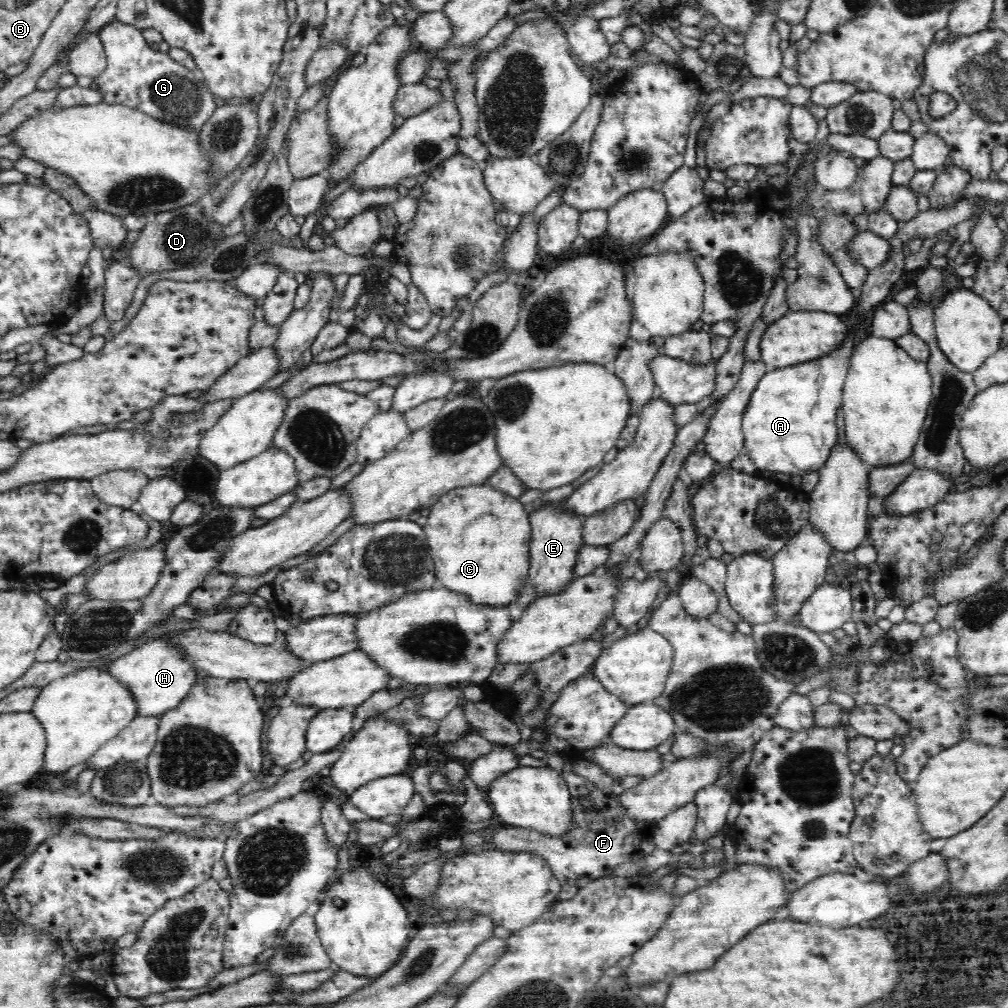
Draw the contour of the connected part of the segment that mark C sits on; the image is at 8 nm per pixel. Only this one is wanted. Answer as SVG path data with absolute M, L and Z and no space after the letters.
M487 483L454 488L451 492L440 496L430 506L426 522L428 522L426 526L423 522L423 529L428 536L428 544L436 564L436 576L444 584L444 588L452 592L464 592L474 604L487 604L500 608L510 604L513 607L512 602L518 598L530 568L529 544L532 529L529 513L524 504Z

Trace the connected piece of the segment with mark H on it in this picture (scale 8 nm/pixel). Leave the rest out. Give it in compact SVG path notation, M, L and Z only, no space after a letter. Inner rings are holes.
M178 630L169 631L158 639L139 644L131 652L117 658L107 668L111 675L119 680L132 693L137 704L137 714L140 716L162 716L164 712L176 708L185 696L188 696L190 689L198 680L196 669L183 657L183 650L179 650L175 644L171 644L169 638Z

